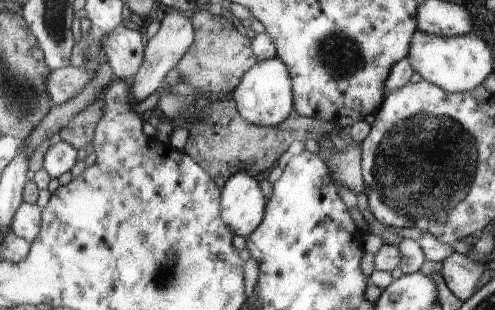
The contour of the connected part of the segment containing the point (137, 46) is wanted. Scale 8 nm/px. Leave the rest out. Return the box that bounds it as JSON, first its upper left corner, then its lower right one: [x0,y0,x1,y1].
[101,24,145,81]

